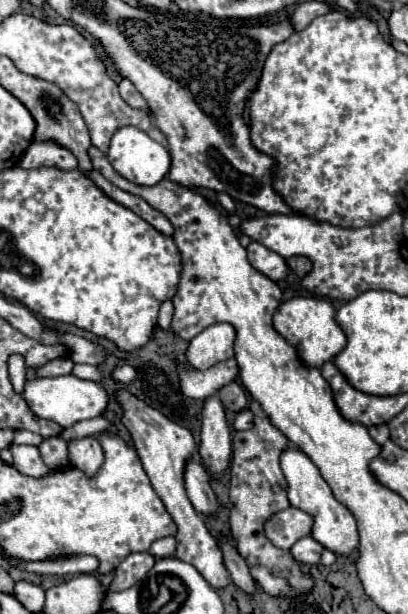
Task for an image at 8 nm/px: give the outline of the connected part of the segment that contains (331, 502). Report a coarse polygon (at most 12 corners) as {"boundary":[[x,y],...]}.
{"boundary":[[288,448],[288,500],[338,556],[358,548],[356,520],[314,462]]}

